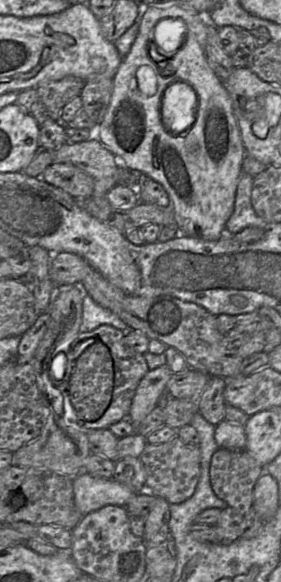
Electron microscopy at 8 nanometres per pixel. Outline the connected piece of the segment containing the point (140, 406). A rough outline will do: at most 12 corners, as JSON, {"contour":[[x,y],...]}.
{"contour":[[165,364],[139,382],[128,414],[136,428],[157,406],[171,375]]}

